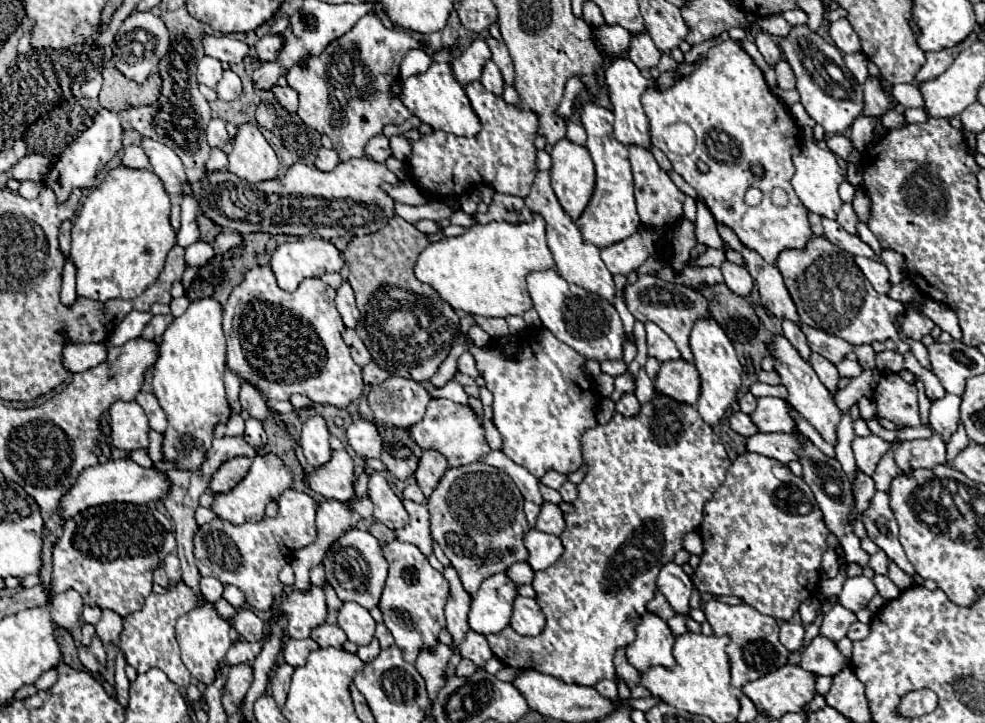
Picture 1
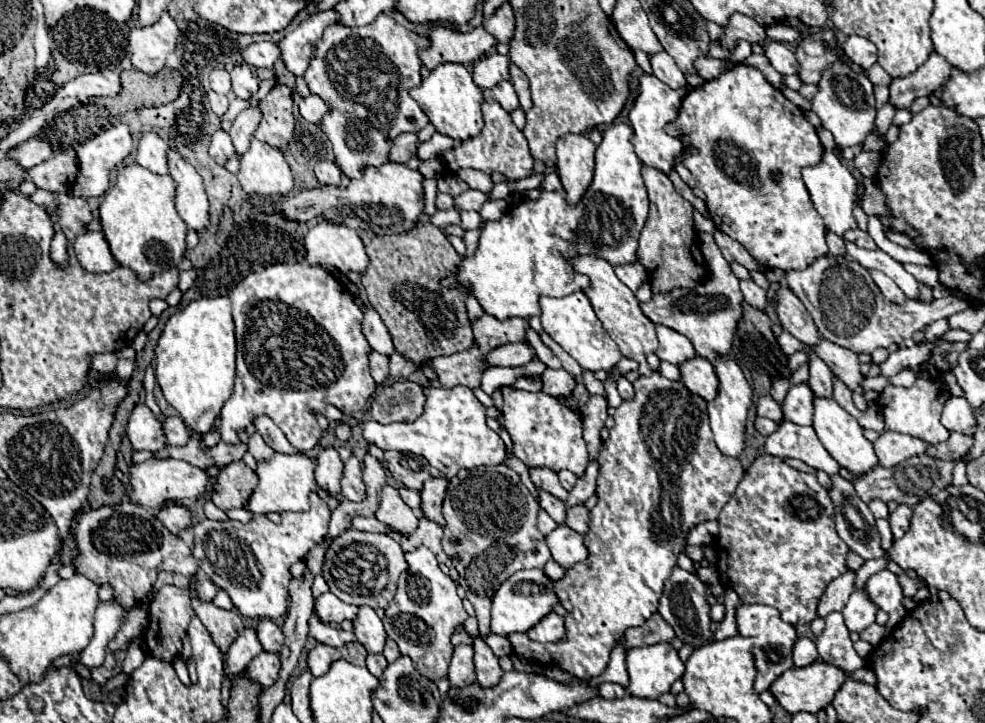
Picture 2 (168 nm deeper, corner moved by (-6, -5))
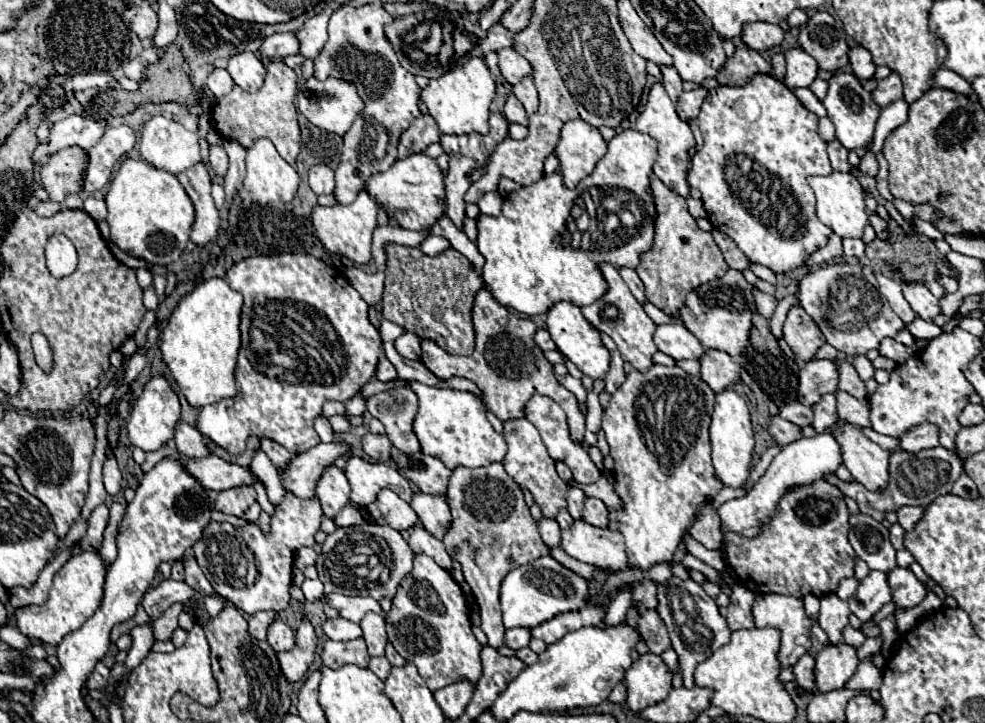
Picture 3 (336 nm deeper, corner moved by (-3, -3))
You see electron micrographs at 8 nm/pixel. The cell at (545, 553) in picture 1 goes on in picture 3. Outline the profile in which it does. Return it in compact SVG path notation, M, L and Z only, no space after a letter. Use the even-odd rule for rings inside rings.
M574 521L568 531L562 531L560 547L574 559L592 563L604 571L618 571L630 565L624 537L610 527L594 527L586 521Z

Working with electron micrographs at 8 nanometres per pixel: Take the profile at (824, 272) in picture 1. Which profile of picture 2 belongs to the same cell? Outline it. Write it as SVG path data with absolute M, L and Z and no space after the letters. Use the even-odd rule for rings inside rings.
M823 255L815 259L805 271L787 271L785 279L789 289L811 313L821 337L851 349L853 353L873 353L877 347L889 347L913 337L915 331L923 331L929 323L969 307L951 295L935 299L929 305L913 299L907 299L901 305L889 303L883 299L879 287L871 281L869 271L863 269L857 261L851 261L847 255Z

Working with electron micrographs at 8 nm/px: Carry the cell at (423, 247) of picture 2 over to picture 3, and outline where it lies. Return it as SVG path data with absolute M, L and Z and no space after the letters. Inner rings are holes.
M388 243L386 255L386 287L382 295L384 319L402 325L406 331L416 331L422 339L436 341L448 353L472 355L472 305L476 293L486 287L472 263L452 247L436 257L428 257L420 249Z

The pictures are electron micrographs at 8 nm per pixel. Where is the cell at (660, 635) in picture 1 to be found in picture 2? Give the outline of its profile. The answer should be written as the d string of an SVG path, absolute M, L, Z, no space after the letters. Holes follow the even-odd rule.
M655 643L627 653L629 693L655 699L669 691L673 681L681 679L685 663L671 643Z

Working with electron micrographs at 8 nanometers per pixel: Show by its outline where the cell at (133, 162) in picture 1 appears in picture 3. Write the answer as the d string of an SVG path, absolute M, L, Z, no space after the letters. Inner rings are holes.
M162 115L152 117L140 137L140 155L156 169L182 173L196 165L200 157L200 143L194 131L188 131L178 121Z

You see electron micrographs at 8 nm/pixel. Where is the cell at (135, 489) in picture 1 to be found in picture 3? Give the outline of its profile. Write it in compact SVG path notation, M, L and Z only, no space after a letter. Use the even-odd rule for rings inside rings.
M210 455L208 459L186 459L184 467L188 467L188 471L192 471L192 475L196 475L196 479L200 479L200 483L204 483L208 491L254 485L254 481L258 479L250 467L242 467L214 455Z

